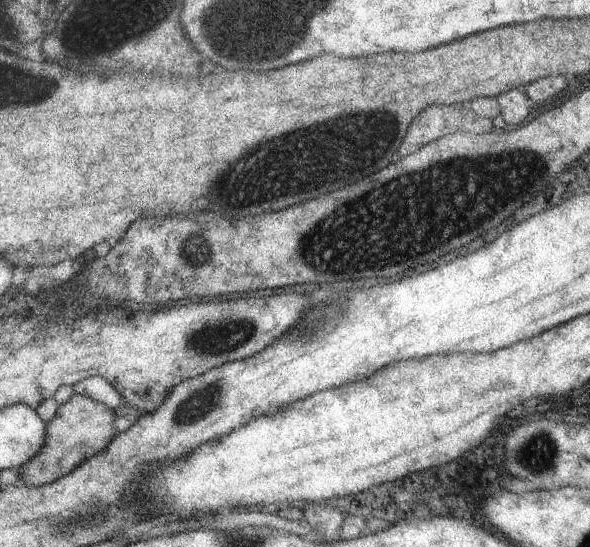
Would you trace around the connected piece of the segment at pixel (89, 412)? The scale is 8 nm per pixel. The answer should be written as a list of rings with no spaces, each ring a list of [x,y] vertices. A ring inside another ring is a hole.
[[[74,393],[65,404],[58,406],[56,416],[46,424],[46,440],[40,448],[41,452],[36,453],[26,464],[18,468],[24,484],[29,487],[50,484],[72,472],[88,458],[102,452],[118,434],[112,428],[116,418],[113,408]]]

